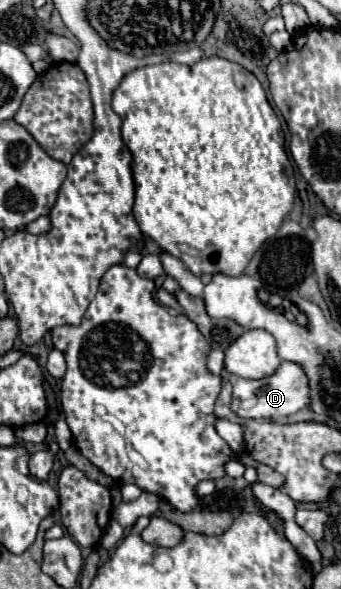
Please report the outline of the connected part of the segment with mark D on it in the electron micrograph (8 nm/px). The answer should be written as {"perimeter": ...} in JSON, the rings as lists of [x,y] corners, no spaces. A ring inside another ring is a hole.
{"perimeter":[[[283,361],[279,371],[271,377],[251,381],[251,379],[237,379],[233,385],[233,401],[231,409],[239,417],[245,419],[265,419],[265,421],[283,421],[289,415],[305,409],[309,405],[309,385],[307,375],[303,369],[291,361]]]}

